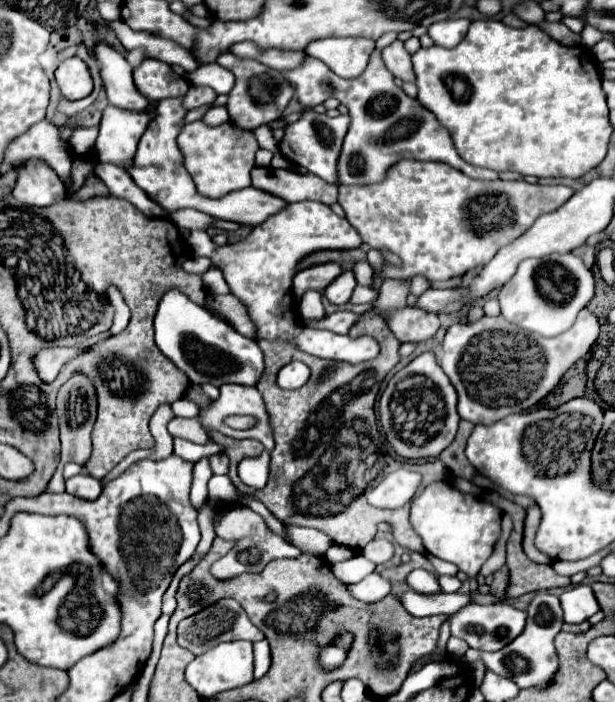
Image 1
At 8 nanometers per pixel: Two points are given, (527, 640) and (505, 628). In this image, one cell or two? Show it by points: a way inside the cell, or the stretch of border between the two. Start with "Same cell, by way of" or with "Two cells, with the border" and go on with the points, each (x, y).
Two cells, with the border (469, 648), (496, 652), (509, 645), (524, 630), (527, 619), (525, 610)

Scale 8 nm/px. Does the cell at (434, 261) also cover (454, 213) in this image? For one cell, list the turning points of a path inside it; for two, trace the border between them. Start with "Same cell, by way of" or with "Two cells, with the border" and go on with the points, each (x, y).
Same cell, by way of (452, 244)

